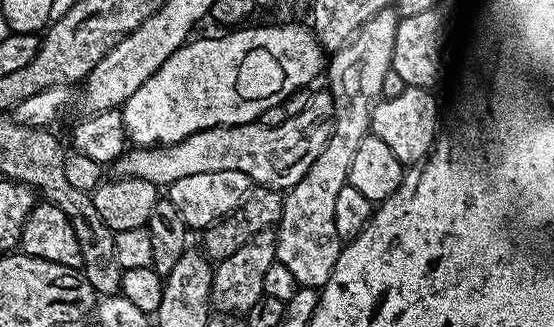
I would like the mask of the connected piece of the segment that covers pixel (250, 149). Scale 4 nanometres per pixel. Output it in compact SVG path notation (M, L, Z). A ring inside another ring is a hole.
M327 92L309 93L306 108L277 126L263 126L259 120L249 120L246 124L221 124L218 128L196 130L194 136L186 140L176 141L172 146L154 146L151 148L132 148L120 155L114 163L115 173L125 178L141 178L150 180L158 188L167 188L174 180L182 180L182 176L198 176L210 172L242 172L249 183L257 186L268 186L272 190L287 192L310 172L310 164L318 160L322 148L332 135L332 98Z

